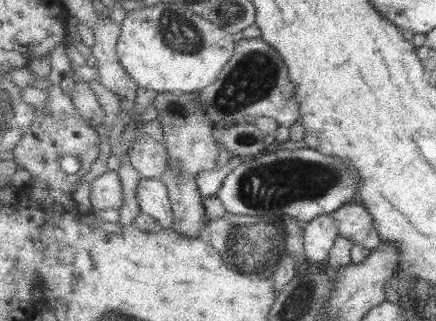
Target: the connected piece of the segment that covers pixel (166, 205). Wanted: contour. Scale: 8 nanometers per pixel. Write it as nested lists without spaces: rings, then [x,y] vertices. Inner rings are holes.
[[[143,178],[138,188],[138,200],[142,212],[151,215],[164,230],[173,229],[177,219],[169,190],[161,178]]]

